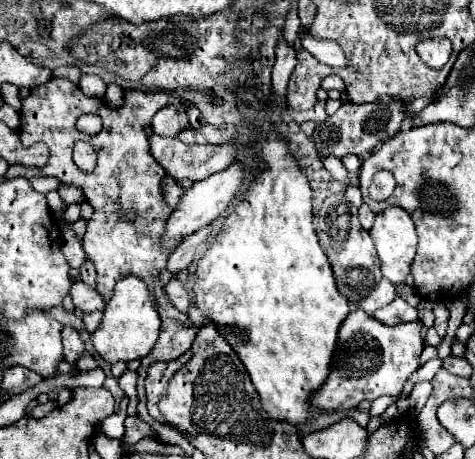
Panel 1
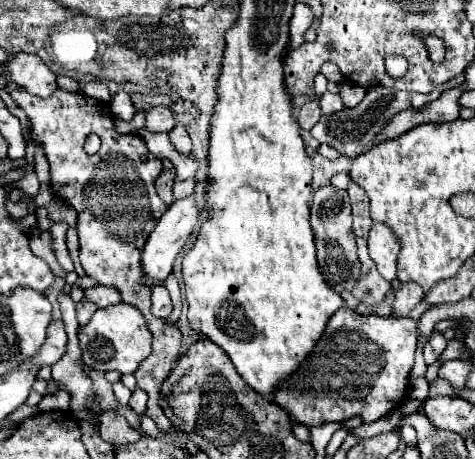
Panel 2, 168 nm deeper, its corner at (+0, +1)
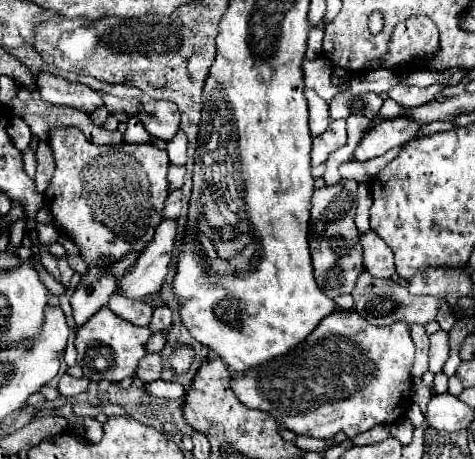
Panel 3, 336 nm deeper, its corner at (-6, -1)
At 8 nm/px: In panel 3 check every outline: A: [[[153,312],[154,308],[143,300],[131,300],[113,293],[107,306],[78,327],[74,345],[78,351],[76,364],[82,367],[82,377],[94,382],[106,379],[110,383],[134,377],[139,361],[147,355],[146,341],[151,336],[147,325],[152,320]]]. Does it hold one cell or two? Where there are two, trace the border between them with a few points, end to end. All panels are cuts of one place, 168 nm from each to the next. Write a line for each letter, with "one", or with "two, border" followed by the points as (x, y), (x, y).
A: two, border (107, 305), (116, 314), (131, 323), (137, 326), (147, 326)

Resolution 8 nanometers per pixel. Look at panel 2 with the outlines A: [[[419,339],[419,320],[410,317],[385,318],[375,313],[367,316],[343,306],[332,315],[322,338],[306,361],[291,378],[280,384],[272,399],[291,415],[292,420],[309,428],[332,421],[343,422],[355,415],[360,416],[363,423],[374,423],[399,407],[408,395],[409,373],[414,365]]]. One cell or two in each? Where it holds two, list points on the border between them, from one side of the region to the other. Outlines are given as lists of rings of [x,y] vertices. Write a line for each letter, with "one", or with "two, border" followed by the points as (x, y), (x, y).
A: one

